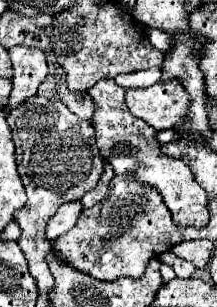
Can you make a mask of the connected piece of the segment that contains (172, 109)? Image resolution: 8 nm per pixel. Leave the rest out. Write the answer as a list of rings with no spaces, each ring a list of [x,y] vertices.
[[[158,82],[142,90],[126,90],[128,110],[154,126],[154,130],[168,130],[182,124],[190,106],[186,90],[180,82]]]

